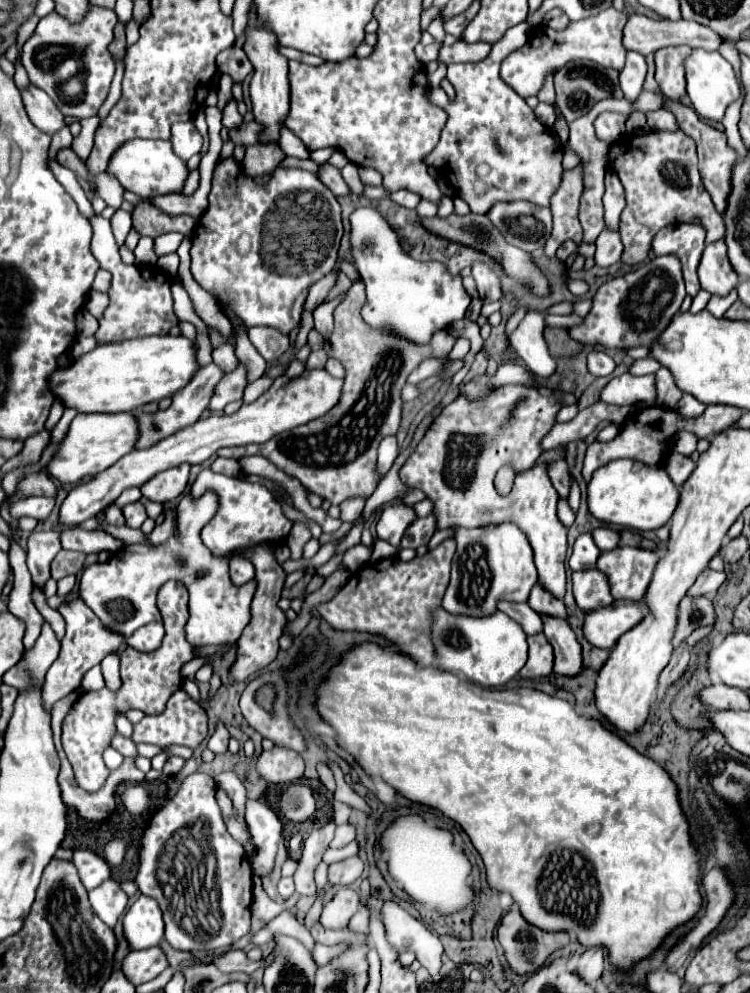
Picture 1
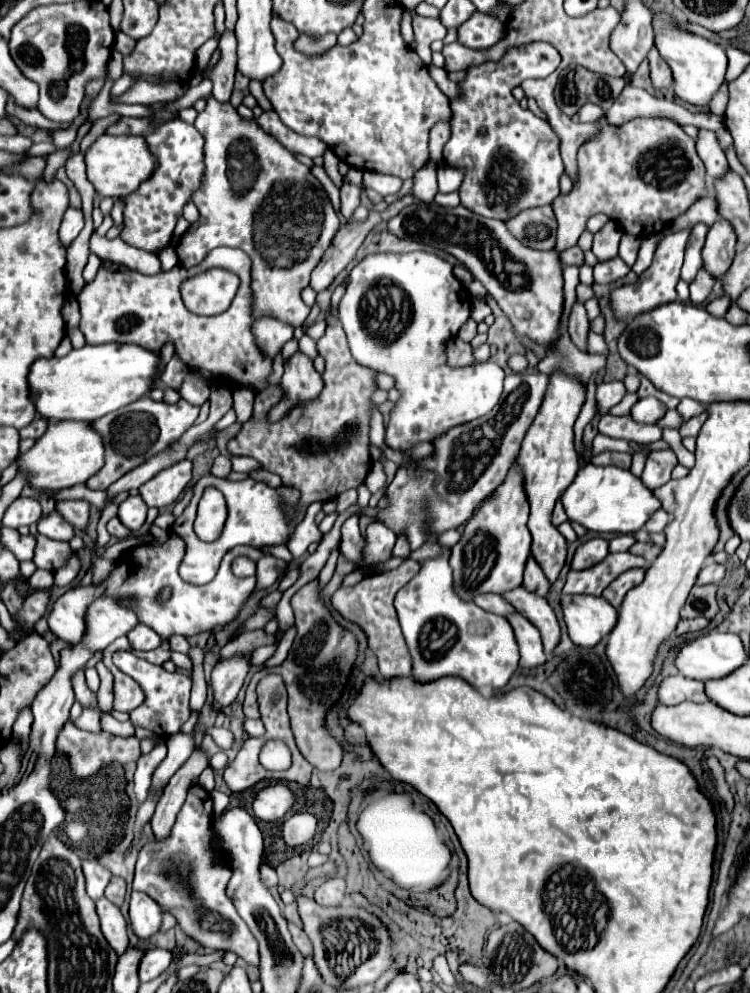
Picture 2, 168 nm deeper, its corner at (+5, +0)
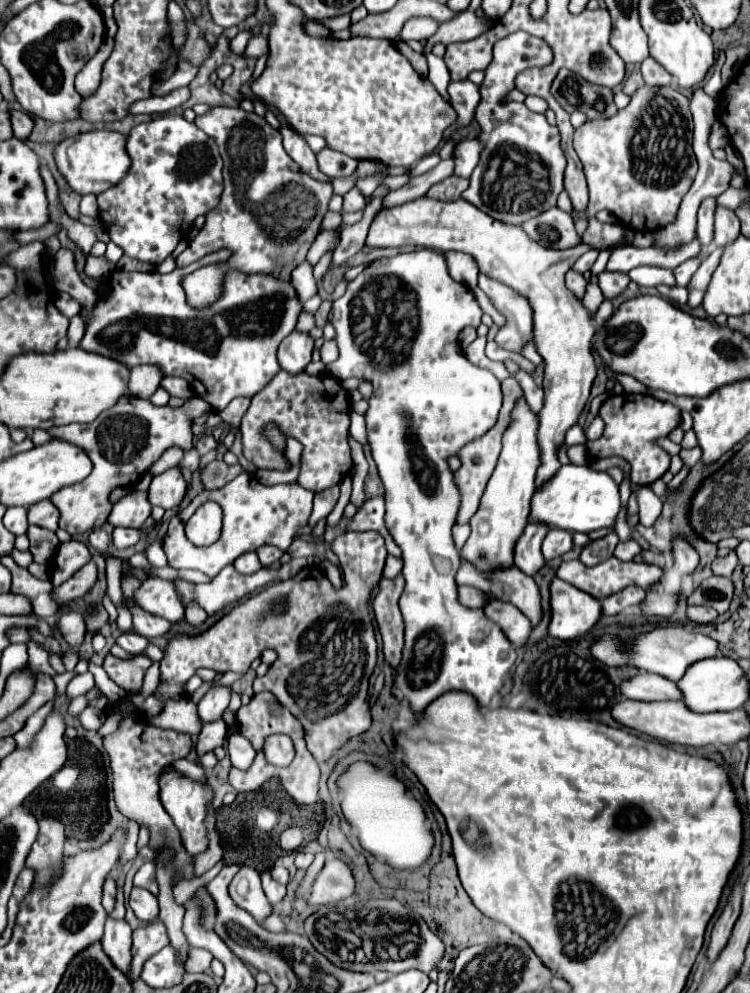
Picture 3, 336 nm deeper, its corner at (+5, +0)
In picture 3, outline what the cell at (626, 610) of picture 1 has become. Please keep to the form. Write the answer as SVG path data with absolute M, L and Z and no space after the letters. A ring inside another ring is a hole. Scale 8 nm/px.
M554 578L550 584L552 594L552 622L550 636L560 640L576 640L584 636L602 616L602 606L596 598L578 588Z

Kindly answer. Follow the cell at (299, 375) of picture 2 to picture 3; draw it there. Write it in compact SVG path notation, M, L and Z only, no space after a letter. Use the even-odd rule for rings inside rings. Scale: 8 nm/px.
M292 332L278 348L278 362L290 374L302 374L312 360L314 340L306 332Z

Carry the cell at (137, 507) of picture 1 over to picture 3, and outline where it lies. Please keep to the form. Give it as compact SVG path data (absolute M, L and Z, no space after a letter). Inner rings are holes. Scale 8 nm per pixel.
M130 492L122 500L118 500L108 516L112 526L122 528L142 528L144 520L150 516L150 502L146 500L146 492Z

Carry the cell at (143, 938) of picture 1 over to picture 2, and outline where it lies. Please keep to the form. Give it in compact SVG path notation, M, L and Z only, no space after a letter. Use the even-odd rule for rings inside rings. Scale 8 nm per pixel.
M132 892L132 898L130 898L130 922L132 922L134 932L142 940L146 940L154 932L160 930L162 910L148 894Z

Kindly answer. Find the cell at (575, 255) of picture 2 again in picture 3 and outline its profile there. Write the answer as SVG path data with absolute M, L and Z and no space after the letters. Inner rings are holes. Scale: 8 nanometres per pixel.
M588 250L586 254L582 254L582 256L574 262L574 266L572 266L572 268L574 268L576 272L584 274L584 272L588 272L588 270L592 268L592 264L594 264L596 256L598 256L598 252L596 252L596 250Z

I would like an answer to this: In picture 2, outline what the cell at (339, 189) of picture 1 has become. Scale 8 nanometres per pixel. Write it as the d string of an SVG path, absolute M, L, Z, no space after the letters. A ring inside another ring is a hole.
M344 184L342 190L340 190L340 196L342 196L342 204L340 204L340 214L344 218L352 218L354 210L360 206L360 188L358 186L352 186L352 184Z

